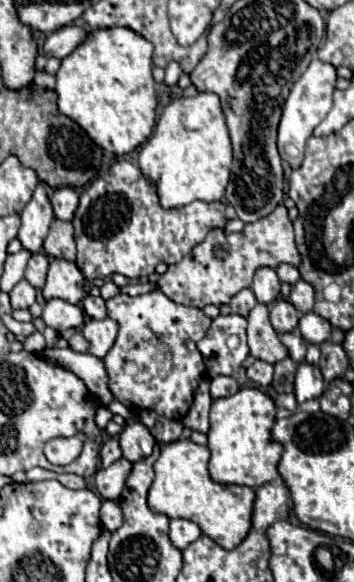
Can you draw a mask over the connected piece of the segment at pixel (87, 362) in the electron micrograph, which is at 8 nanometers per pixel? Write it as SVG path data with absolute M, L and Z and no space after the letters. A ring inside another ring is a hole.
M44 348L42 356L54 364L60 364L68 370L72 370L86 386L88 390L100 400L102 406L110 406L114 400L110 388L108 388L108 372L104 368L104 362L92 354L80 354L70 348Z

